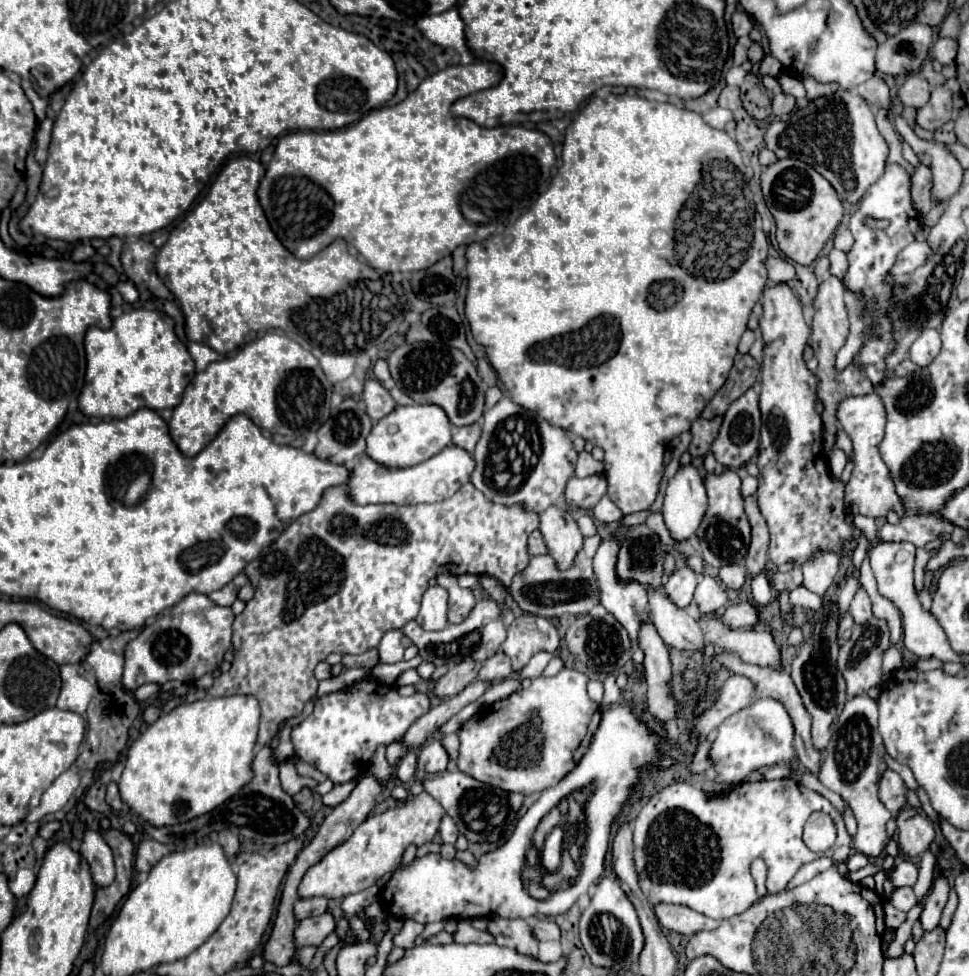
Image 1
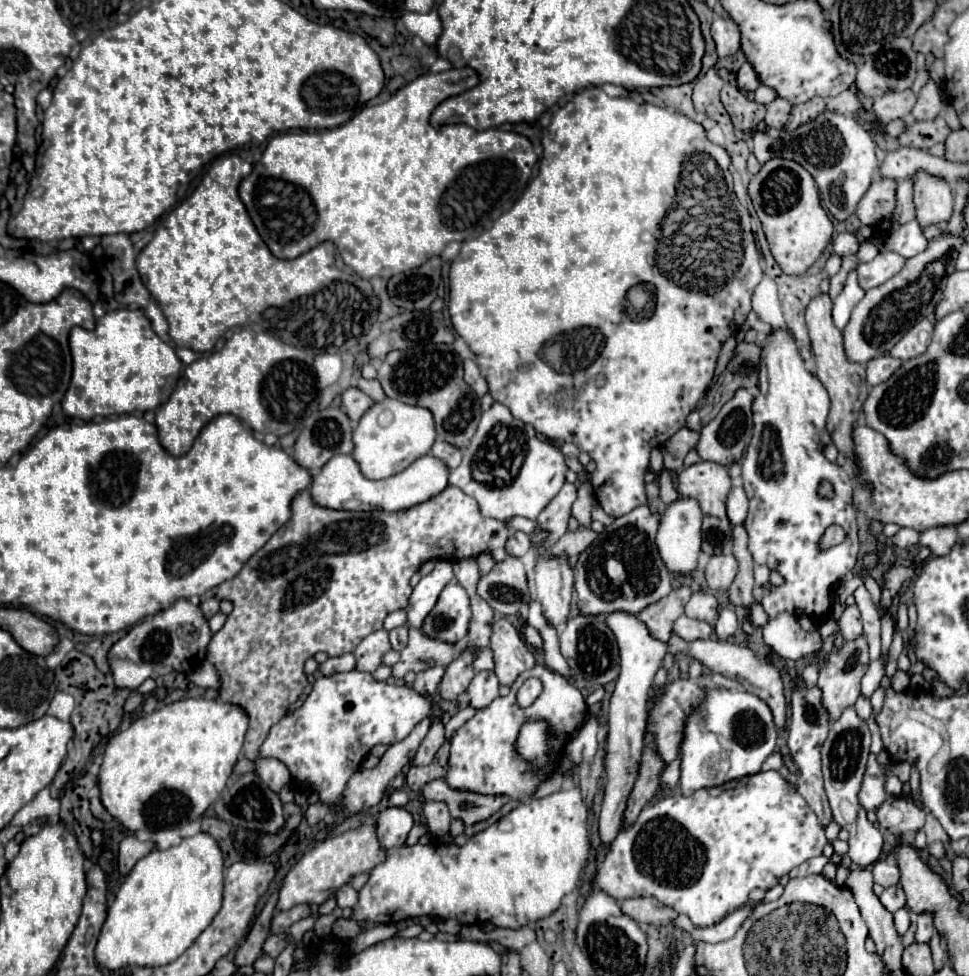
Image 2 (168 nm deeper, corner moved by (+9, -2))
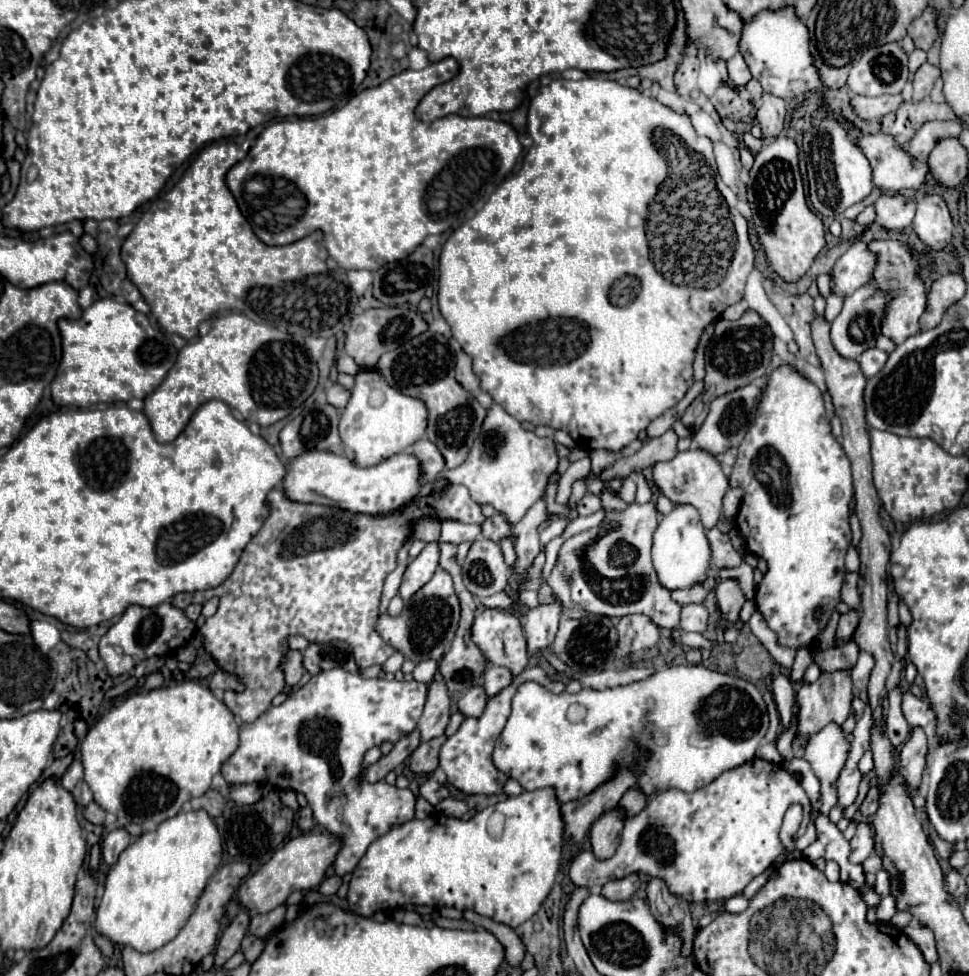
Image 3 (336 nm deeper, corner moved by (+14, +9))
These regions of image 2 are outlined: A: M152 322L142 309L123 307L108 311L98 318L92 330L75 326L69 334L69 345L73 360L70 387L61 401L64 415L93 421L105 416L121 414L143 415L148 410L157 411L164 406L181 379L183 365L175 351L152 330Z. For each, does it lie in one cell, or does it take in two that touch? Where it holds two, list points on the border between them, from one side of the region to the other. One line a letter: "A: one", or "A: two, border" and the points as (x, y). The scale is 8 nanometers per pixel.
A: one

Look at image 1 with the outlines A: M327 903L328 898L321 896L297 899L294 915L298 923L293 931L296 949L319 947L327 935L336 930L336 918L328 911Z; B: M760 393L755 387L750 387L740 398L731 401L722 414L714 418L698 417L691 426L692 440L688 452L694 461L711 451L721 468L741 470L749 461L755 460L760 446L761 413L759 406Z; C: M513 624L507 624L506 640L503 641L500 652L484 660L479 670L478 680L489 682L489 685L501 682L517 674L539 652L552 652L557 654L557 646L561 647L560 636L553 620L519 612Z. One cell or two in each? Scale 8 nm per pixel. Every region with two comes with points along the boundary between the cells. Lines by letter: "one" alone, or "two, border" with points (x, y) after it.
A: two, border (328, 911), (324, 911), (319, 915), (304, 917), (298, 921)
B: two, border (722, 414), (718, 433), (710, 446), (710, 450)
C: two, border (501, 650), (510, 660), (514, 673)

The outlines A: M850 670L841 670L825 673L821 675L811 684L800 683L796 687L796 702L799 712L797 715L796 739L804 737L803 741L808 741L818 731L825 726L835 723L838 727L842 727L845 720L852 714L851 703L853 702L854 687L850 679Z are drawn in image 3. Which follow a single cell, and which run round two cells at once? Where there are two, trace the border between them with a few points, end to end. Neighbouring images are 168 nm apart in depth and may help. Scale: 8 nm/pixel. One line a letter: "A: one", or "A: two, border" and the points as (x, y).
A: one

